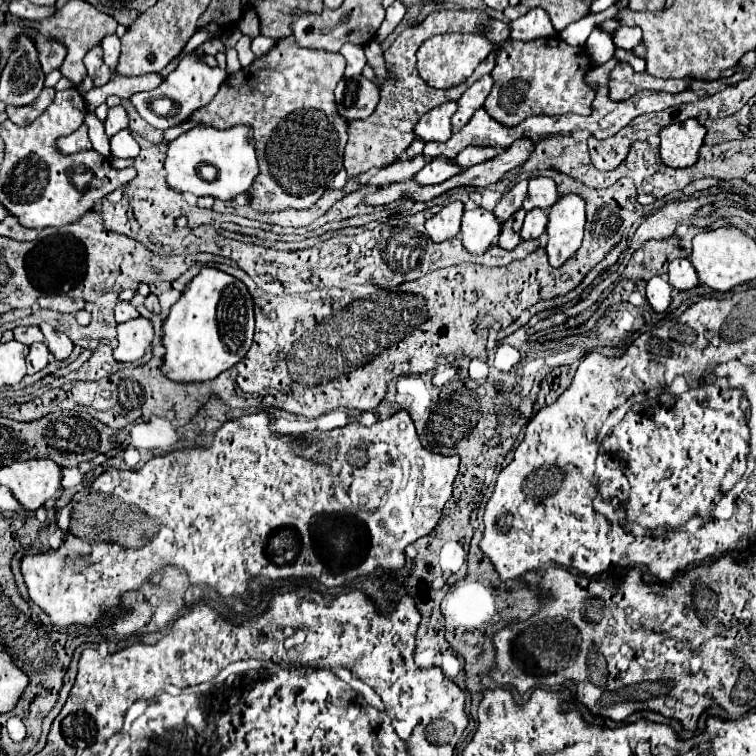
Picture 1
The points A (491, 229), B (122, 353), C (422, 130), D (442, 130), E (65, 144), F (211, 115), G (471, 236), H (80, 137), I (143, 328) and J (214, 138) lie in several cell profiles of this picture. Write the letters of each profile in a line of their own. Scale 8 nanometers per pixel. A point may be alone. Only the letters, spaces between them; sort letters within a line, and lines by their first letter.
A G
B I
C D
E H
F
J

